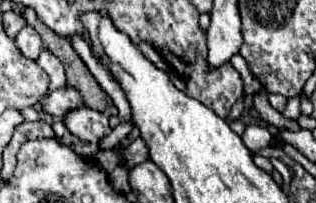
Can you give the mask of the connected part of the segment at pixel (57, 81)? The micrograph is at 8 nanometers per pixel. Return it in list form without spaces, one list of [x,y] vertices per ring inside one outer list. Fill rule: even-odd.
[[[47,49],[41,51],[39,59],[37,59],[37,65],[49,75],[51,83],[49,83],[49,91],[53,89],[59,89],[65,85],[65,69],[63,69],[63,63]]]

